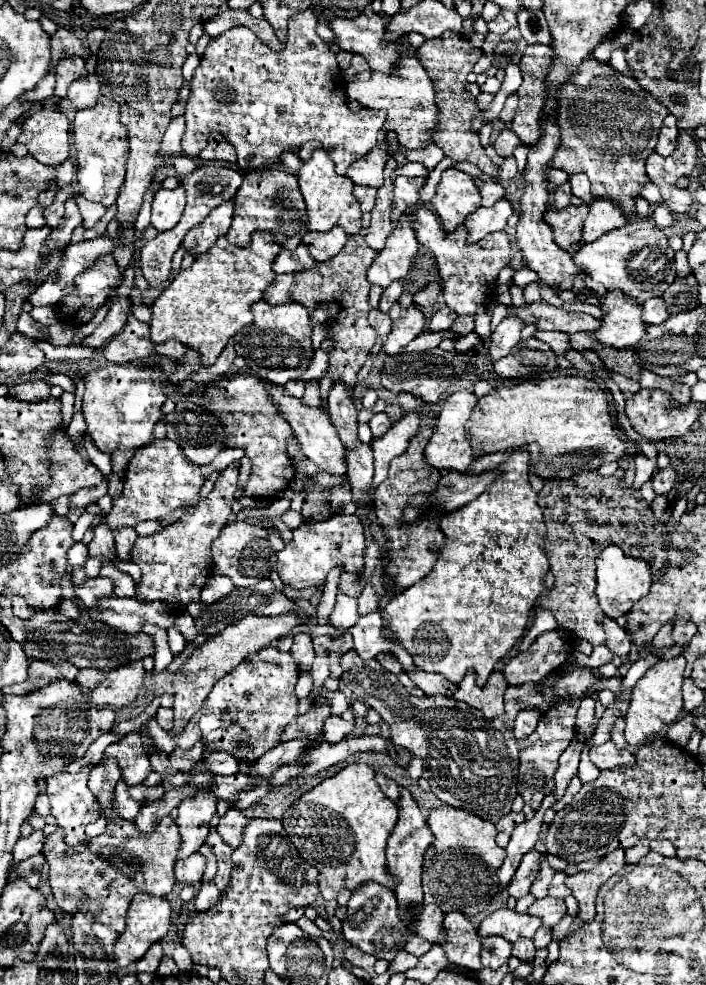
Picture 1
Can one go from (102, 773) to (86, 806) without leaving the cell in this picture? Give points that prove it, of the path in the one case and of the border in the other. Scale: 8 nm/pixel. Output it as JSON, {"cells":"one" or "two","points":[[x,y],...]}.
{"cells":"two","points":[[76,845],[101,835],[107,829],[107,817],[101,805],[97,802],[95,793],[88,787],[92,766]]}

